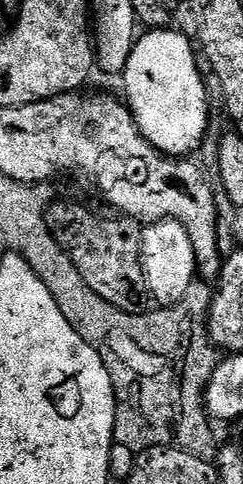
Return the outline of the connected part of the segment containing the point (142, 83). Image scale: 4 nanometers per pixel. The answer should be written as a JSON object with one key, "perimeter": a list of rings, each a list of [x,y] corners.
{"perimeter":[[[148,30],[135,41],[122,75],[125,92],[123,95],[128,107],[132,109],[132,116],[140,128],[140,133],[151,142],[155,151],[173,158],[188,158],[193,155],[191,152],[203,142],[204,135],[208,132],[208,88],[204,85],[203,74],[200,73],[201,61],[193,41],[189,37],[188,41],[182,33],[174,31]]]}

